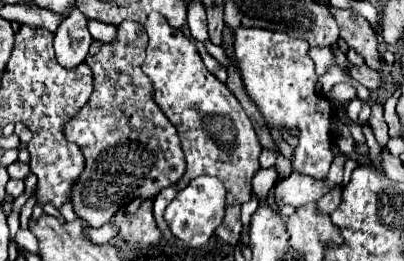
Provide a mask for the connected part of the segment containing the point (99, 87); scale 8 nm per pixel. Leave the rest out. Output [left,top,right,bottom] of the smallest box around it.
[63,21,185,227]

